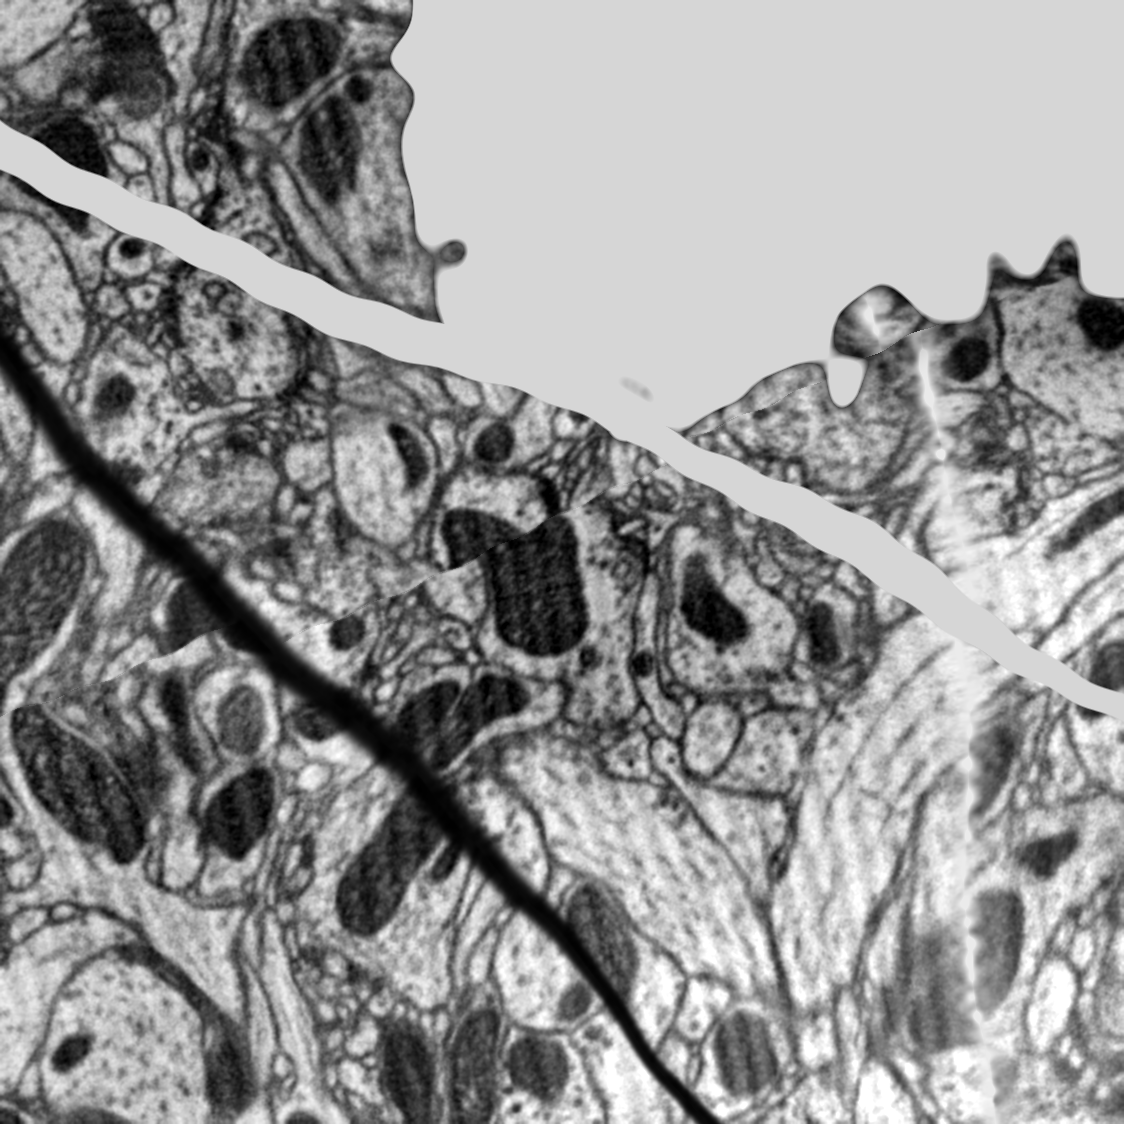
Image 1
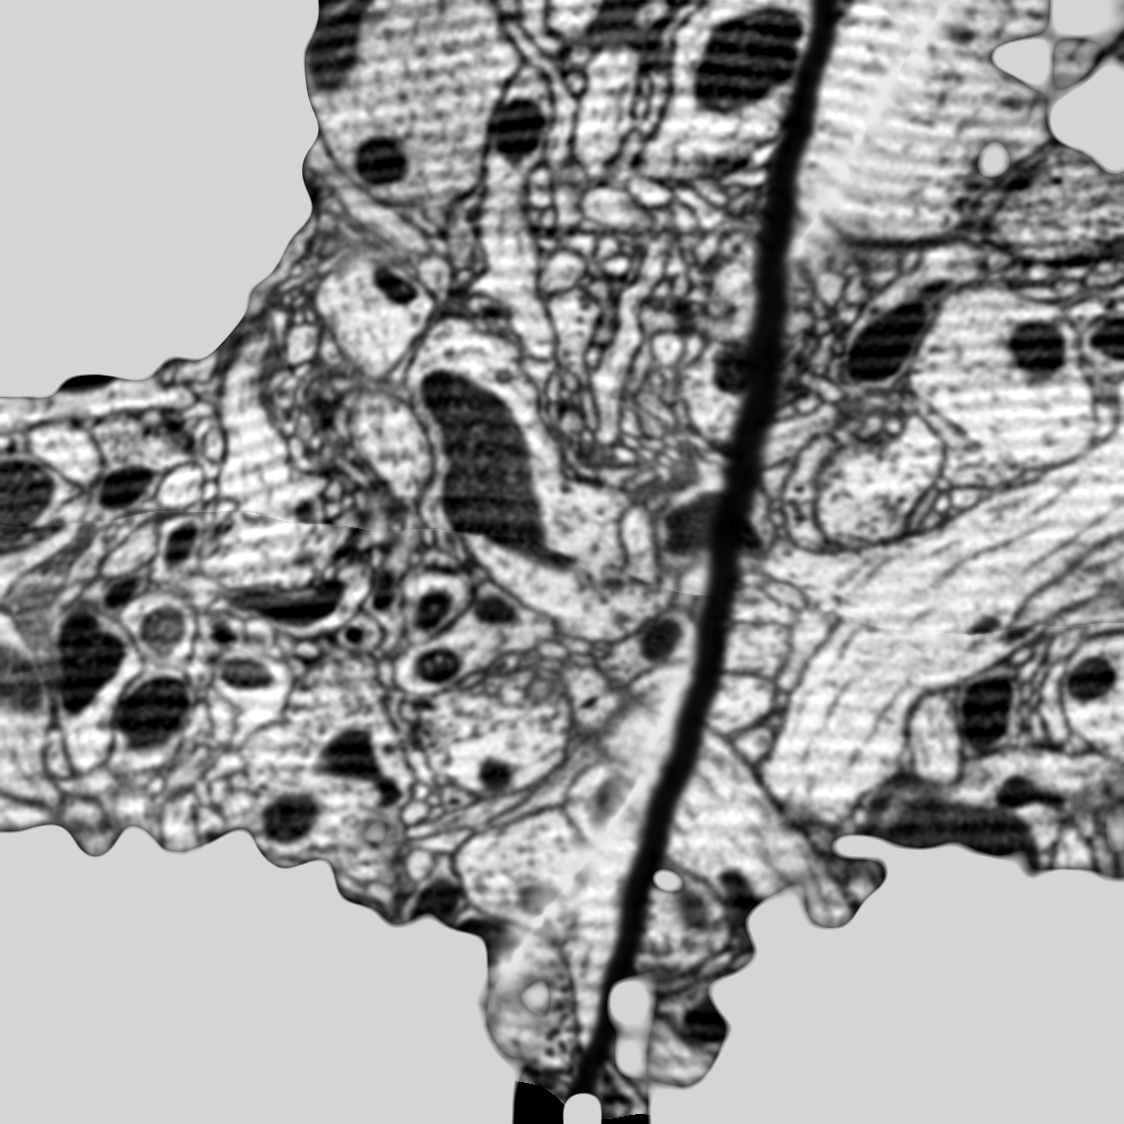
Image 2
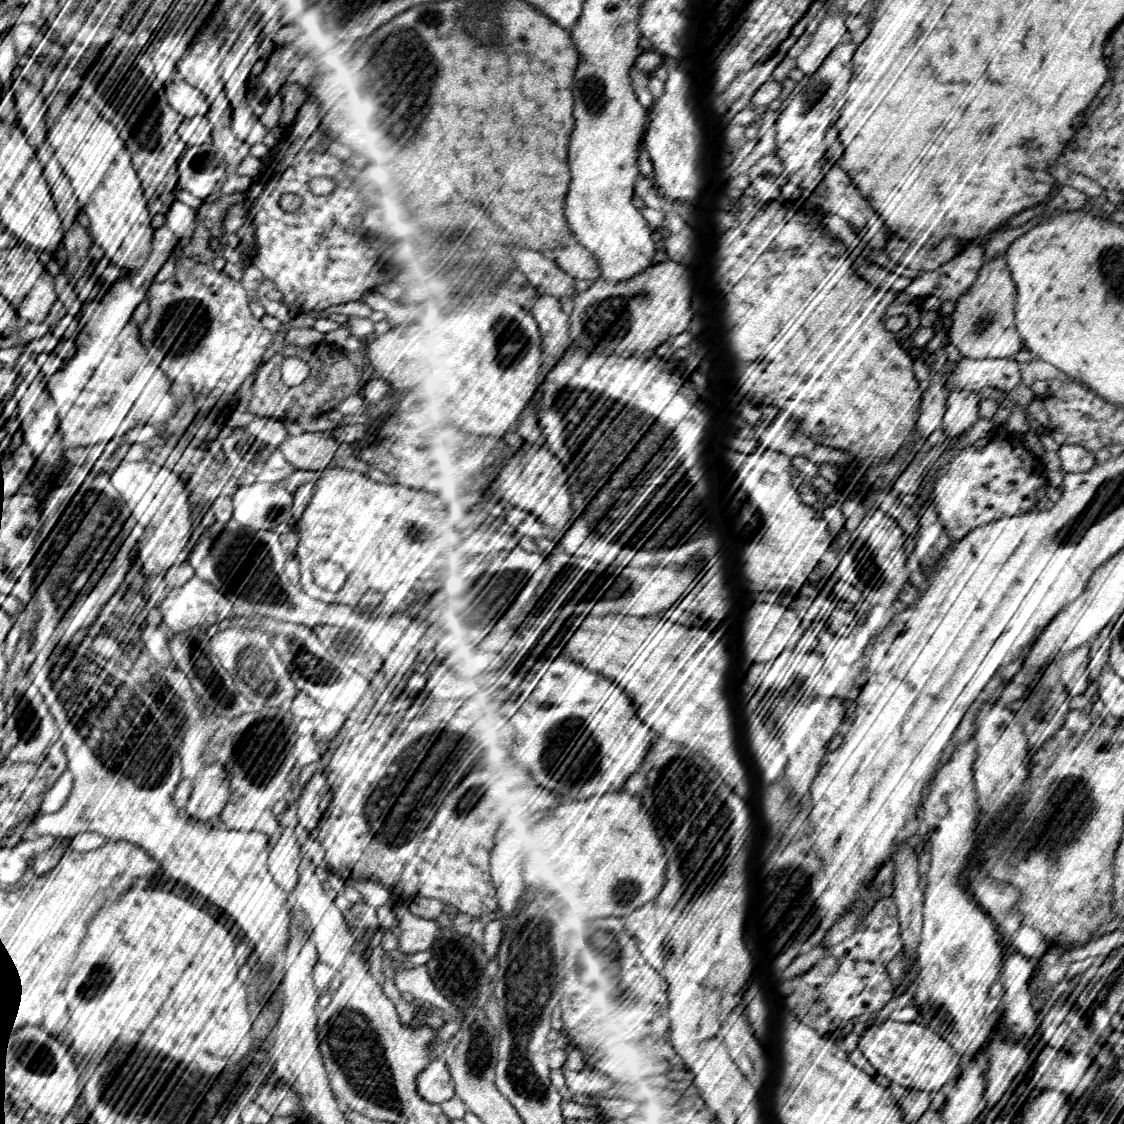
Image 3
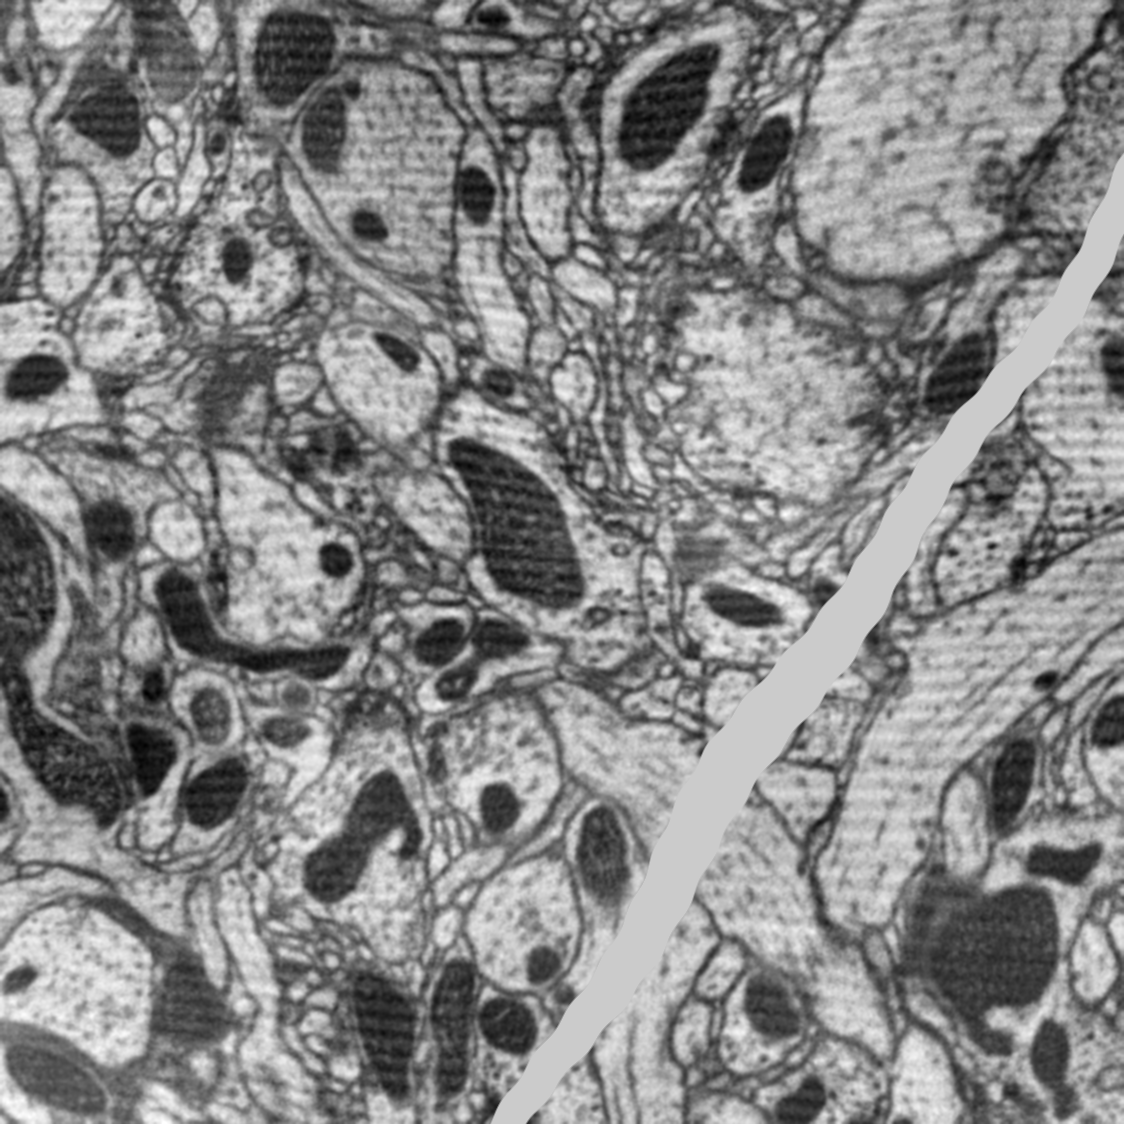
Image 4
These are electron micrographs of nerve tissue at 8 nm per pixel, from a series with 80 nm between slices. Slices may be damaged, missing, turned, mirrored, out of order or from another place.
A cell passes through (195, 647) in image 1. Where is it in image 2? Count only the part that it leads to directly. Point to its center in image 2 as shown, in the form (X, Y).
(138, 550)

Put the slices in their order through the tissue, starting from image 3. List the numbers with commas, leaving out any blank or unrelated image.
3, 1, 4, 2

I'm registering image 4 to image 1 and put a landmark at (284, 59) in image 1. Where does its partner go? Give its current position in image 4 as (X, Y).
(291, 52)

